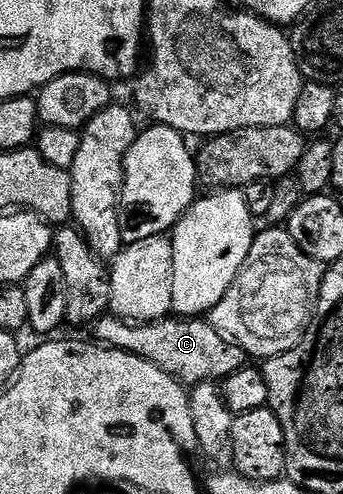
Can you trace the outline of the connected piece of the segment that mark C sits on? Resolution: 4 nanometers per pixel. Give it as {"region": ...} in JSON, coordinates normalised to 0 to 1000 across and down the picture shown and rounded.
{"region":[[[309,636],[268,658],[280,686],[303,702],[394,717],[499,757],[531,781],[641,773],[717,743],[720,723],[682,688],[644,680],[598,644],[484,644],[443,652],[379,652]]]}

